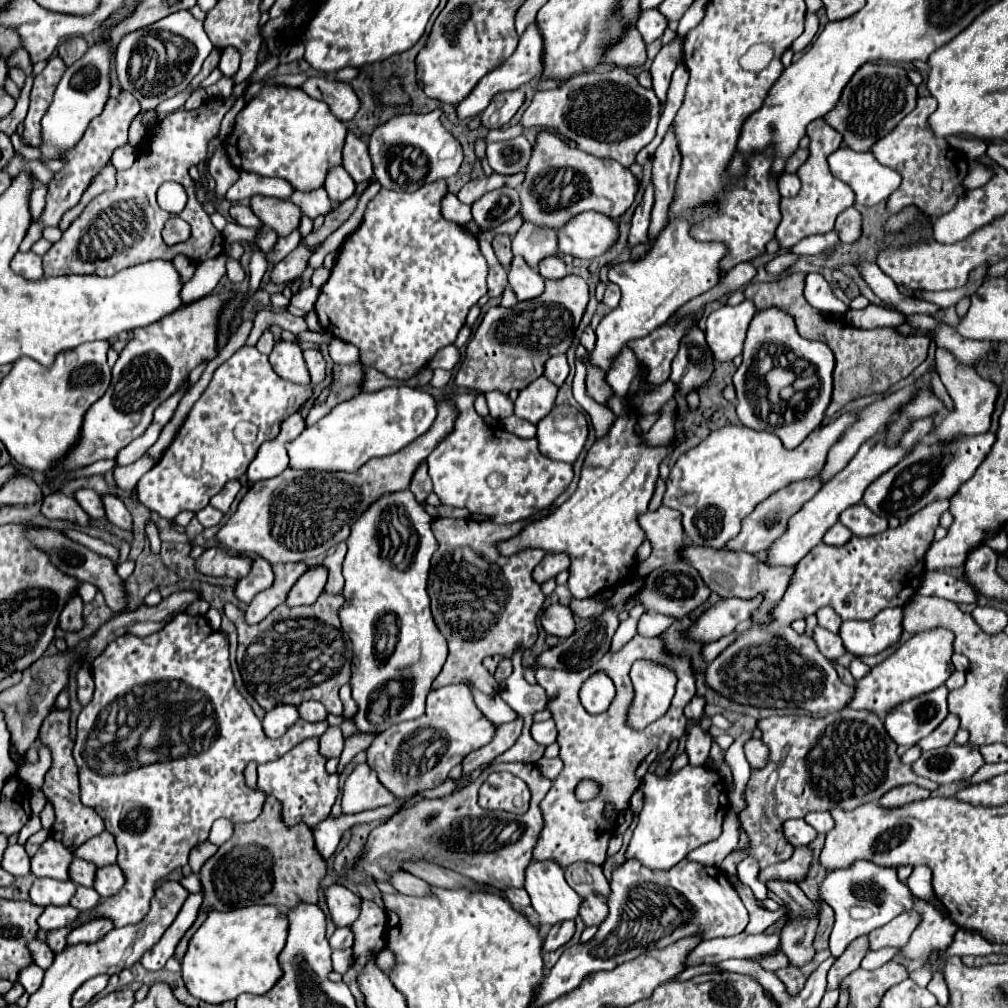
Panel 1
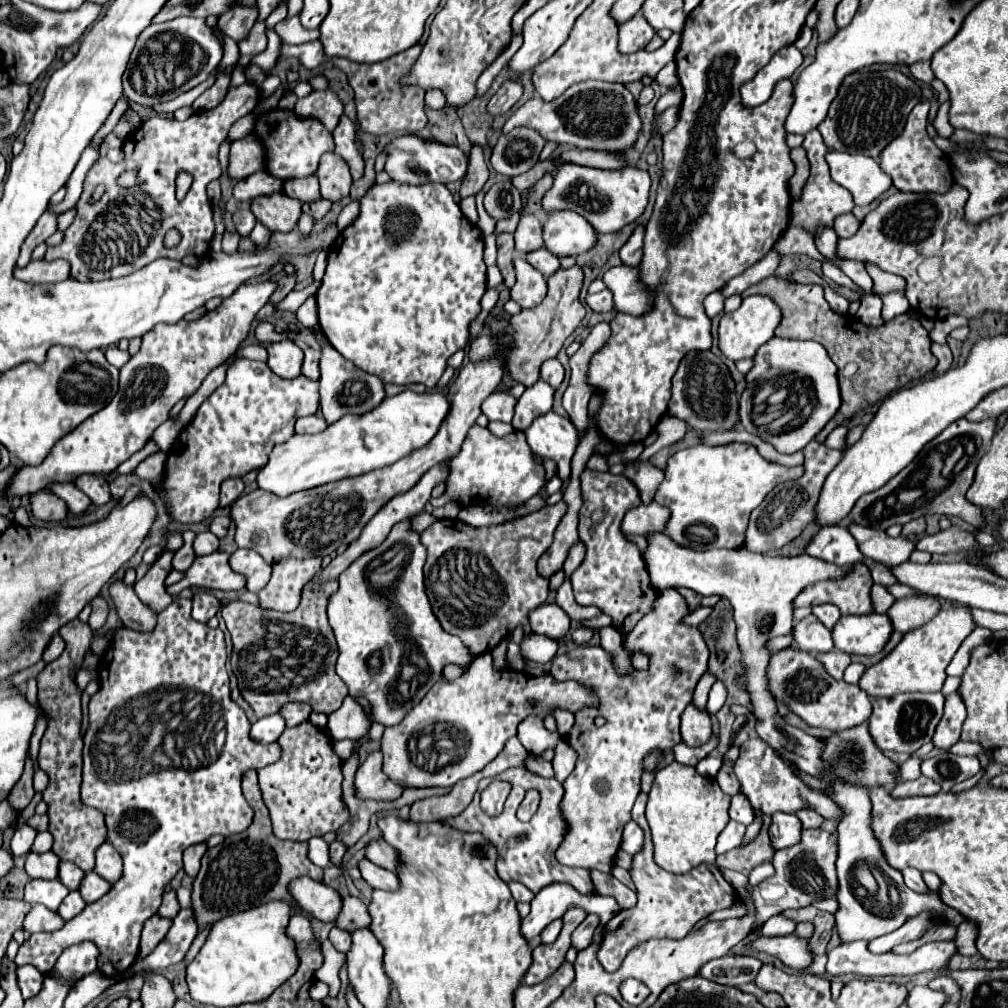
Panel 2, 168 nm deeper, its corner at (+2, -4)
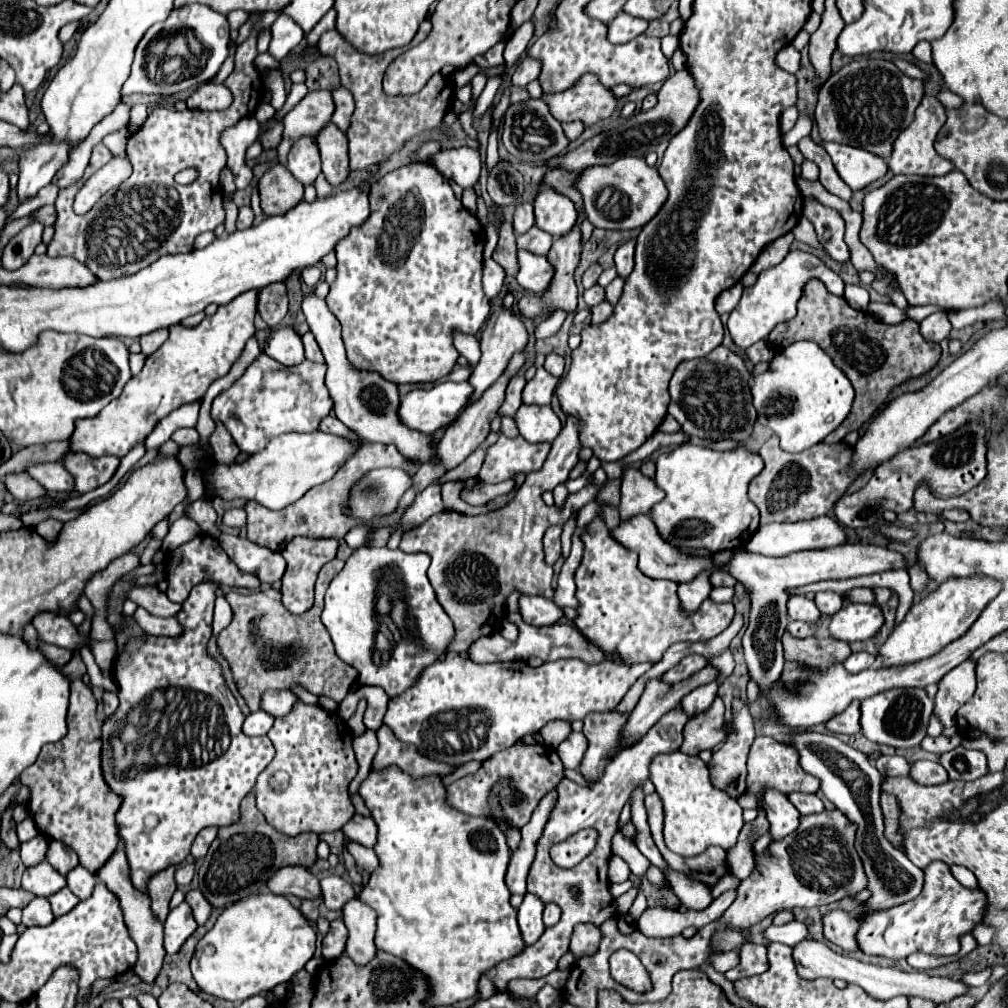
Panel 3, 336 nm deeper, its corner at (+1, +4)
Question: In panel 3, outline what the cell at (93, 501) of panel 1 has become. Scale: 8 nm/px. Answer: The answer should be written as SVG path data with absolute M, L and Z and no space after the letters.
M61 462L31 466L27 470L27 474L31 478L35 478L41 486L45 486L45 490L49 490L49 492L73 492L75 490L75 484L73 484L75 480Z

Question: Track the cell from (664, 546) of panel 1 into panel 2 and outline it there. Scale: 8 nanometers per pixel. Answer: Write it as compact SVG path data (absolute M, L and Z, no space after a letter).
M652 500L650 504L640 504L630 512L626 512L622 520L622 532L642 534L642 536L648 532L664 532L668 518L670 518L670 510Z

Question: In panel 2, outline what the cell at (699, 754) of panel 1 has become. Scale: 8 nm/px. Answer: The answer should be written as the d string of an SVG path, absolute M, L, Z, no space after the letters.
M694 704L686 706L682 714L682 740L688 746L700 746L712 736L712 722L706 708L696 708Z

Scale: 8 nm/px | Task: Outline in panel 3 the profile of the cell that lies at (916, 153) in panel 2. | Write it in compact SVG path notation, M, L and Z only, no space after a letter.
M923 96L921 104L915 110L915 118L913 122L899 134L899 138L893 144L893 152L887 160L889 168L893 170L893 174L919 174L919 176L945 176L953 170L953 164L949 164L949 160L941 158L935 154L933 142L937 132L941 130L941 126L945 124L945 108L943 104L935 98L935 96Z

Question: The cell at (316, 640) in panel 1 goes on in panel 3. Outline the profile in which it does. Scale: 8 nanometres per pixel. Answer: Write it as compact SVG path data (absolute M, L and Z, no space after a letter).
M335 558L321 568L315 584L315 602L303 614L291 614L281 604L281 592L273 588L257 594L225 594L225 600L233 608L233 622L219 634L217 644L229 662L237 690L251 712L261 710L261 694L265 690L283 690L293 686L303 686L311 694L327 696L339 704L349 692L349 686L357 680L357 670L345 666L345 662L337 658L333 640L321 624L325 590L343 564L343 560Z

